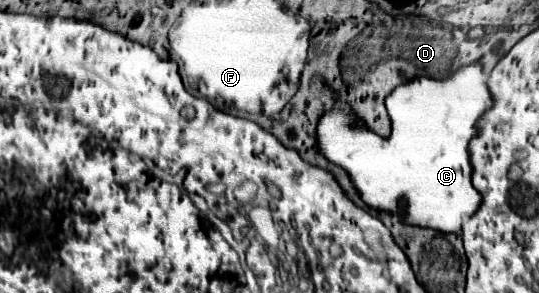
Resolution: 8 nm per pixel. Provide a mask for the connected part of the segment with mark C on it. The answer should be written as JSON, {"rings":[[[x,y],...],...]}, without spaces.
{"rings":[[[469,64],[447,80],[419,76],[397,86],[387,96],[387,112],[393,128],[387,140],[361,126],[349,106],[341,102],[335,112],[321,118],[317,146],[327,160],[341,164],[349,172],[365,204],[381,210],[397,210],[397,200],[407,198],[405,222],[459,234],[463,220],[473,216],[481,204],[481,196],[471,186],[467,146],[477,134],[477,120],[489,106],[491,94],[481,64]]]}

